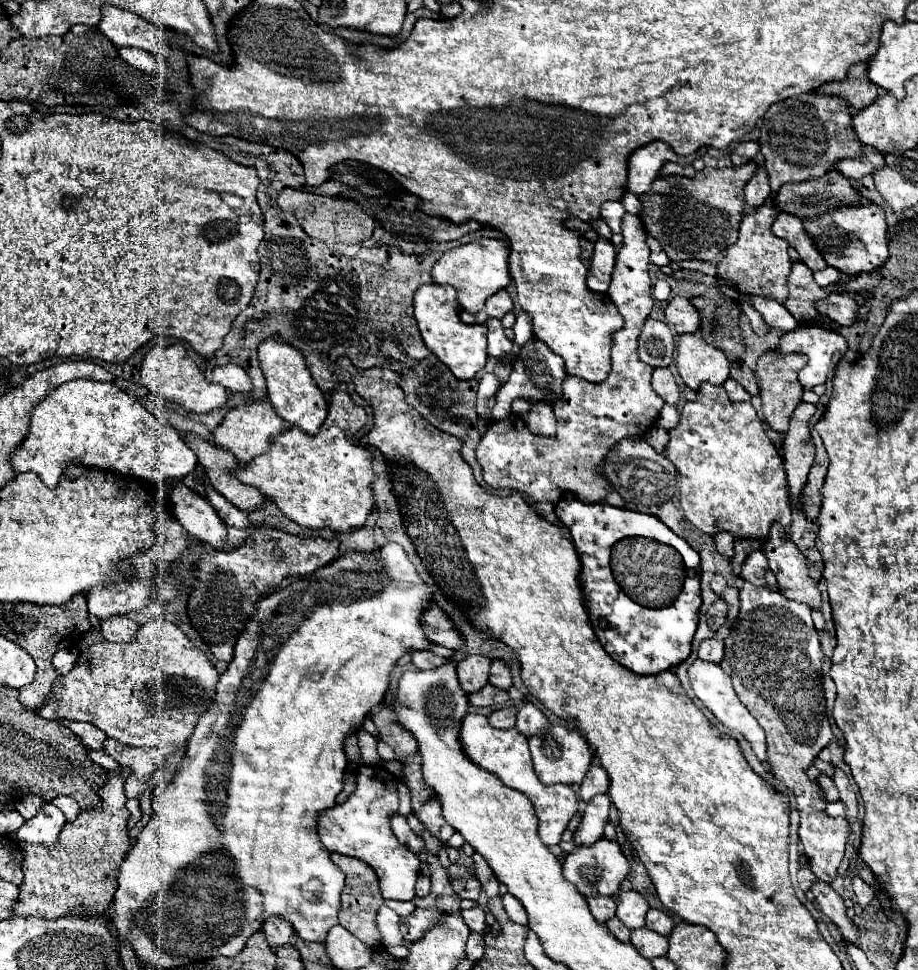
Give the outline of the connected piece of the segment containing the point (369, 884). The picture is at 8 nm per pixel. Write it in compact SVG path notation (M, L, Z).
M331 853L331 861L337 867L341 867L341 871L345 873L345 887L343 887L343 893L341 893L339 923L349 933L353 933L359 941L363 941L367 947L379 947L381 935L379 935L375 917L377 917L379 907L383 905L383 897L381 897L381 891L379 891L379 881L377 881L375 871L367 863L363 863L361 859L353 859L353 857L339 855L339 853Z

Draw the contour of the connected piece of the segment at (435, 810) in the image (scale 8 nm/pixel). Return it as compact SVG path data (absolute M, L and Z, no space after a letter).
M437 799L423 803L423 807L417 813L419 821L425 825L425 829L429 829L441 843L447 843L447 839L455 833L455 829L451 825L447 825L447 821L441 815L441 803Z

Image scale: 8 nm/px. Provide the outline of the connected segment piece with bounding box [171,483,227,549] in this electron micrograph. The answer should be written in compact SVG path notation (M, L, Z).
M183 483L175 485L171 493L171 513L193 537L211 545L213 549L223 549L227 541L225 523L215 513L211 503L203 499L203 495L195 493Z

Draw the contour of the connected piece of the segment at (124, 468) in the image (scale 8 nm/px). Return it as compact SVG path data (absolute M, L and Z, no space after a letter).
M75 379L53 389L31 411L29 433L11 453L11 465L15 473L37 473L49 489L55 489L61 471L67 479L81 477L87 471L83 463L161 483L165 479L183 479L197 467L197 457L177 429L165 419L155 419L137 399L129 397L115 383Z

